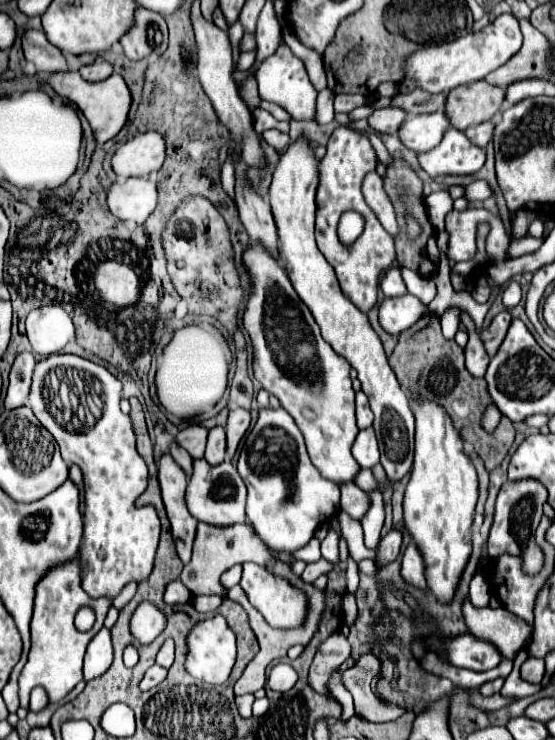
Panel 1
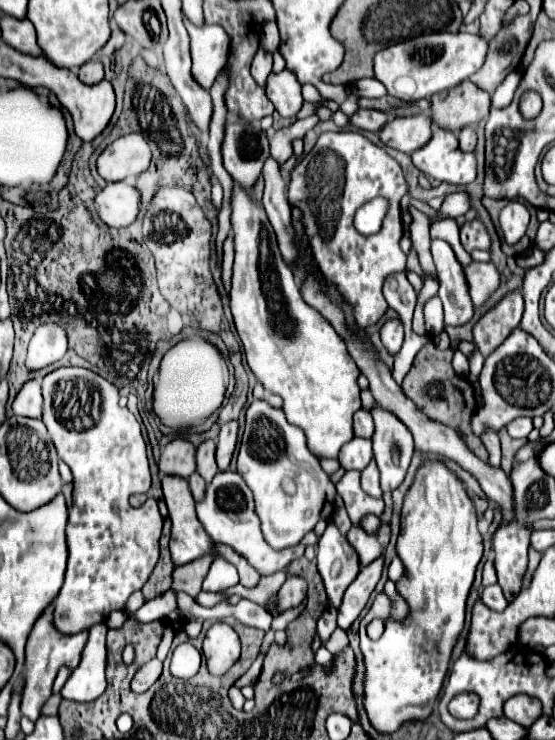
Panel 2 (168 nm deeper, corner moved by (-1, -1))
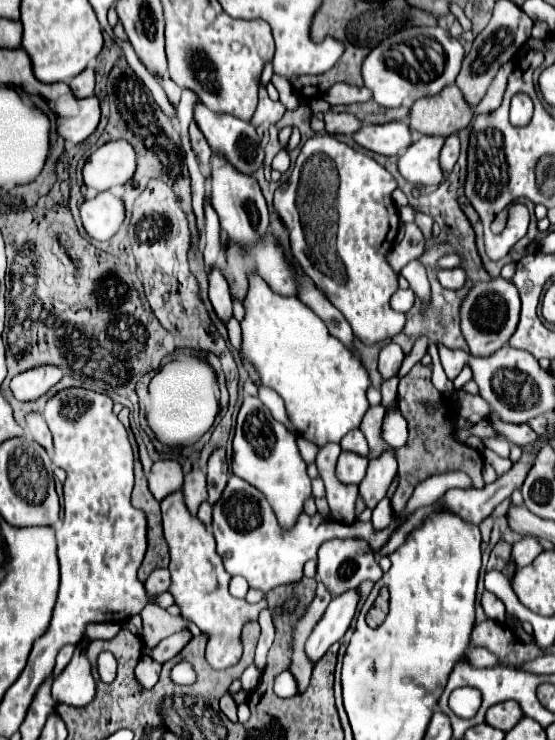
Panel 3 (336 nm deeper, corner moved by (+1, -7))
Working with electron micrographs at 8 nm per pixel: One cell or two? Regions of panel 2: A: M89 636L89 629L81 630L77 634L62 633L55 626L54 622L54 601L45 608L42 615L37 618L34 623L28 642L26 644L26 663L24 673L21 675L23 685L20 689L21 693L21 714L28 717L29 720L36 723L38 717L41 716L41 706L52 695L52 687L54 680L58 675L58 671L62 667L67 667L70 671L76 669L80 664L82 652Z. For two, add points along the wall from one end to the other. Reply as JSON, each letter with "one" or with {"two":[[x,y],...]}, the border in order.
{"A":"one"}

